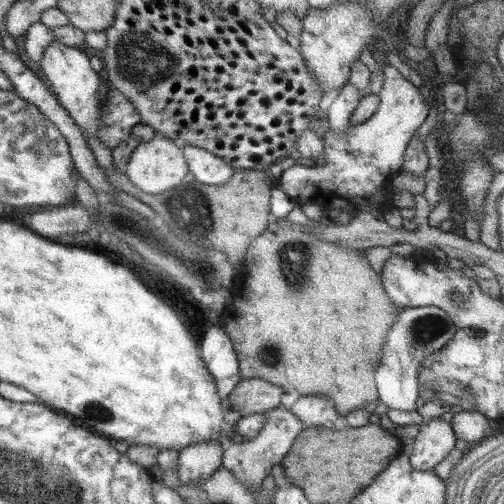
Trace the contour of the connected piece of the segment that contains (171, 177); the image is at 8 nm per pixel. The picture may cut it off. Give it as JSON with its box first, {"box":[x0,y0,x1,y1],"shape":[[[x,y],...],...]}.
{"box":[124,134,188,195],"shape":[[[158,134],[156,138],[140,143],[132,151],[124,173],[142,192],[160,195],[171,188],[180,186],[188,172],[183,148],[167,136]]]}

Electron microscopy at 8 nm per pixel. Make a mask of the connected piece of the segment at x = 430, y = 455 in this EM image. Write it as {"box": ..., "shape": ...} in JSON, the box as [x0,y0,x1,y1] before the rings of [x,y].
{"box":[409,418,456,472],"shape":[[[439,418],[420,425],[418,434],[414,439],[414,447],[410,453],[409,461],[412,468],[426,472],[440,464],[456,446],[456,435],[449,422]]]}

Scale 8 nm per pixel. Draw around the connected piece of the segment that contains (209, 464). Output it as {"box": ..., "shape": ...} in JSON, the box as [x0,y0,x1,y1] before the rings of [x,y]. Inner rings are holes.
{"box":[177,439,225,486],"shape":[[[218,439],[194,443],[179,452],[177,475],[182,486],[201,483],[223,464],[225,445]]]}

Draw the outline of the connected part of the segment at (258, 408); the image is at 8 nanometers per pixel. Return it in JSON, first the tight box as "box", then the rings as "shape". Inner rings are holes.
{"box":[226,378,283,416],"shape":[[[252,378],[242,379],[226,398],[232,411],[238,412],[240,416],[250,416],[282,406],[280,398],[283,394],[280,387]]]}

